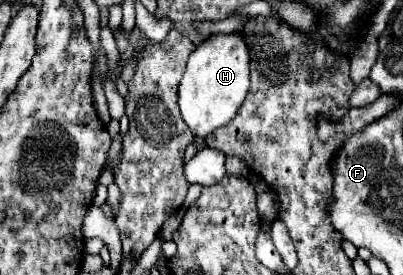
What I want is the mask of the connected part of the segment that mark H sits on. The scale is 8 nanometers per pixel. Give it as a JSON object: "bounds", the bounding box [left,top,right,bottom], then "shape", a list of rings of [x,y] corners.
{"bounds":[179,34,249,138],"shape":[[[213,34],[189,56],[187,70],[179,84],[179,110],[185,124],[197,138],[229,124],[249,90],[249,50],[237,34]]]}

